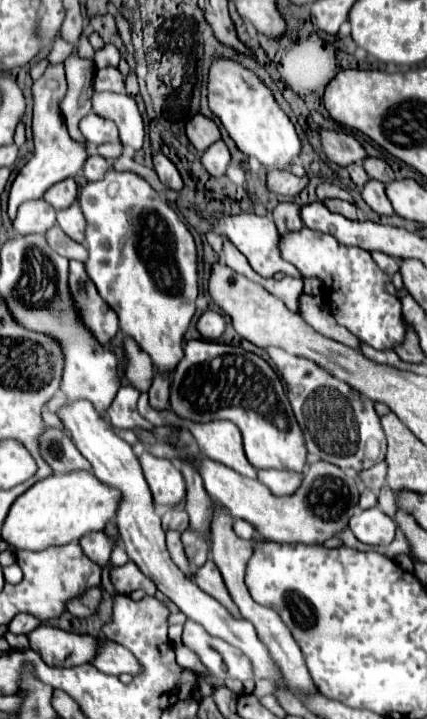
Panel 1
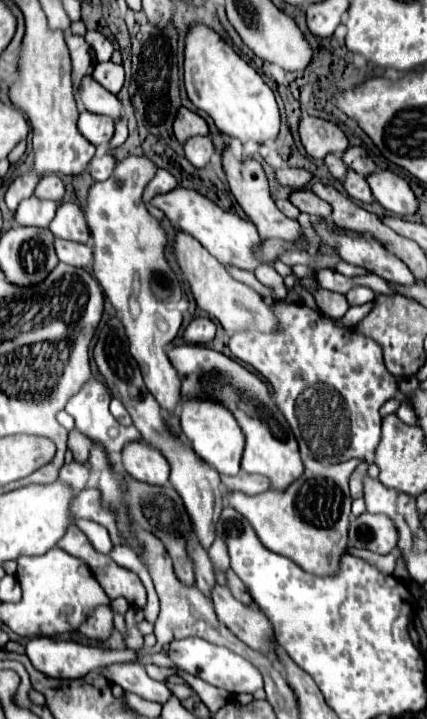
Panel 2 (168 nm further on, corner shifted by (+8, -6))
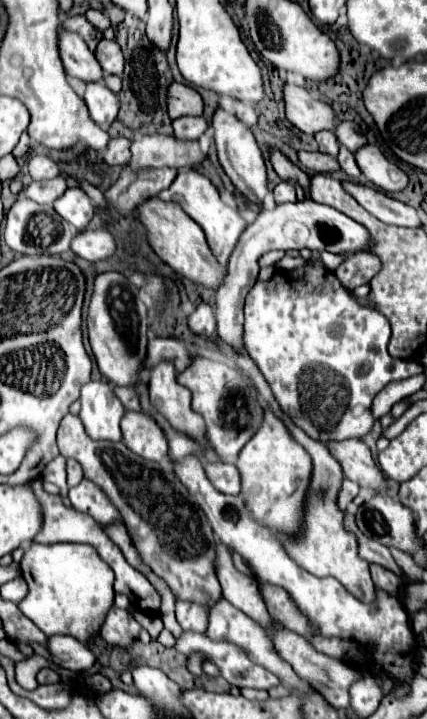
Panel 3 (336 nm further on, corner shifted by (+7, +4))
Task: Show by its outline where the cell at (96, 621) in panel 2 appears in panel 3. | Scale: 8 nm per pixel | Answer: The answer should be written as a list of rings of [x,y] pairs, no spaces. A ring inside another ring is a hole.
[[[112,607],[100,627],[100,635],[106,643],[114,643],[114,645],[130,645],[136,637],[138,637],[140,625],[138,621],[126,611],[126,609],[118,609]]]

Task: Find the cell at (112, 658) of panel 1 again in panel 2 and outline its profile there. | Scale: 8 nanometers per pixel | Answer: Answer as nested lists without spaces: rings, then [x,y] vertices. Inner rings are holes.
[[[115,663],[115,665],[109,665],[105,669],[101,669],[101,673],[121,685],[125,691],[131,691],[143,699],[149,699],[149,701],[157,701],[157,703],[165,703],[169,699],[169,689],[165,683],[161,681],[155,681],[151,679],[143,665],[135,665],[135,663]]]

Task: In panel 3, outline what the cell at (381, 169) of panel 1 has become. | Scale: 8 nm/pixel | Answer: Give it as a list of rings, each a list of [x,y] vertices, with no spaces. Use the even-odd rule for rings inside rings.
[[[342,121],[338,127],[336,127],[336,137],[340,141],[340,145],[344,145],[346,149],[350,149],[352,153],[356,153],[360,147],[364,147],[368,141],[366,137],[356,129],[354,123],[350,121]]]

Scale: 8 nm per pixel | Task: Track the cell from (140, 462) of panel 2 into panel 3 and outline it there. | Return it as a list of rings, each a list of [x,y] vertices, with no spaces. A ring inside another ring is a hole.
[[[126,411],[122,421],[122,437],[126,447],[142,459],[160,463],[168,455],[168,441],[162,429],[146,413]]]

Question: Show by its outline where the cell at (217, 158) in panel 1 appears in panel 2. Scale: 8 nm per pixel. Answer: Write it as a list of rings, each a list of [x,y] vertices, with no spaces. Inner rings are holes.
[[[195,135],[193,139],[187,139],[187,145],[183,145],[183,151],[185,151],[185,157],[195,167],[207,167],[215,149],[213,149],[213,143],[211,143],[209,135],[207,137]]]

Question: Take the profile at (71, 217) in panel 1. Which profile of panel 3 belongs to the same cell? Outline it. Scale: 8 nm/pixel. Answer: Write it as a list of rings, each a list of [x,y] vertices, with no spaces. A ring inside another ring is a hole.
[[[80,187],[66,189],[64,195],[54,201],[54,209],[76,229],[86,229],[94,217],[92,201]]]

